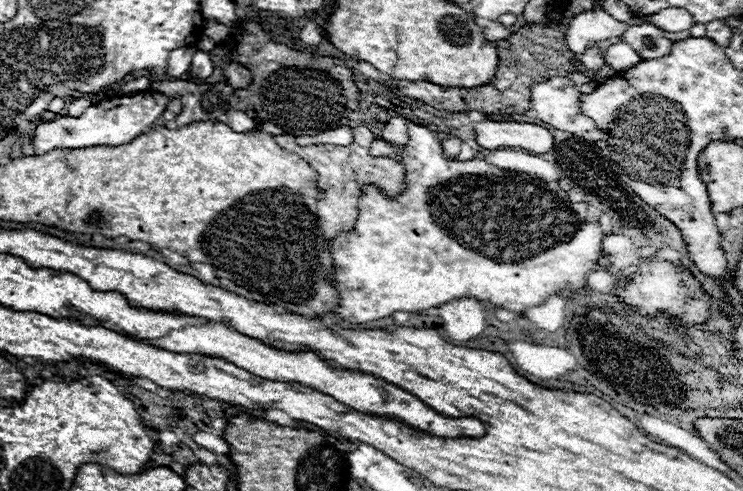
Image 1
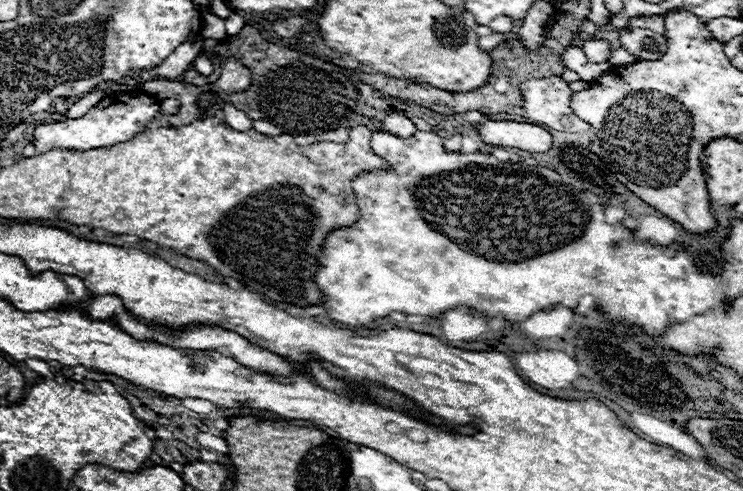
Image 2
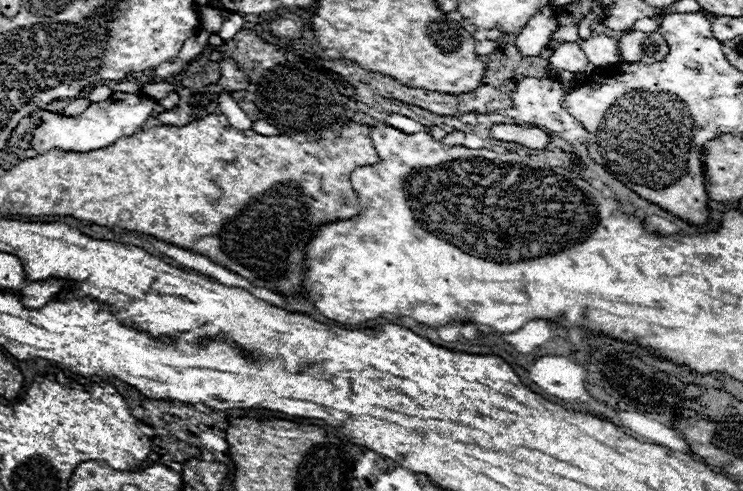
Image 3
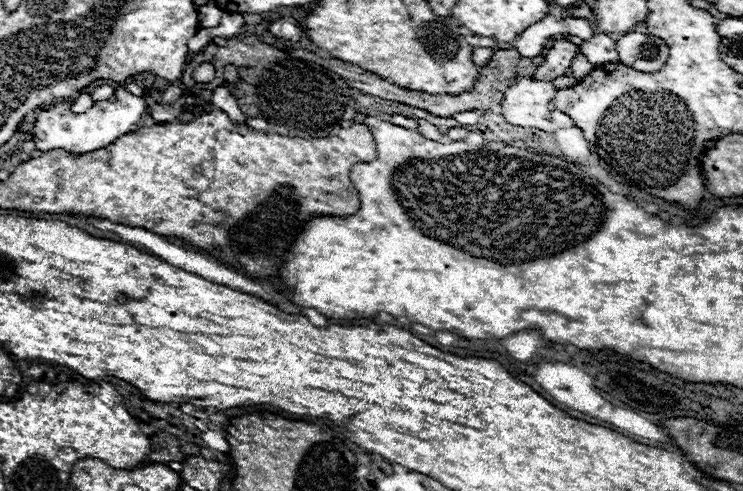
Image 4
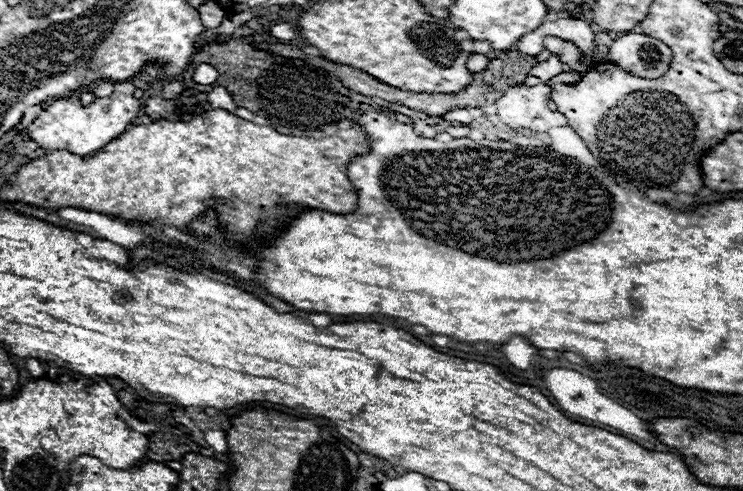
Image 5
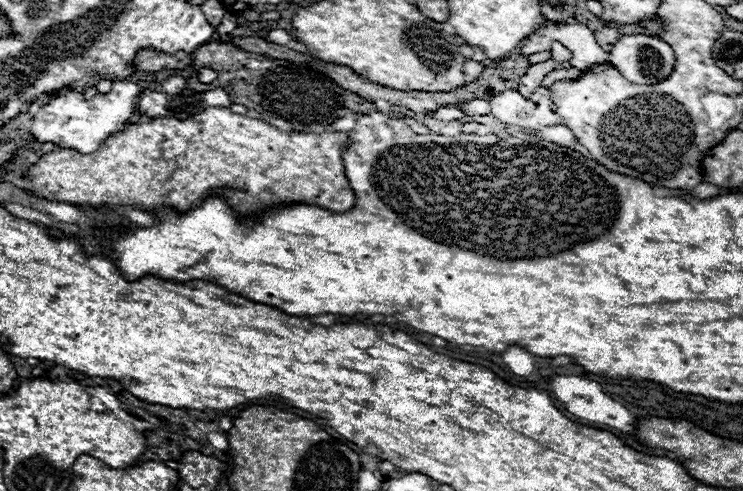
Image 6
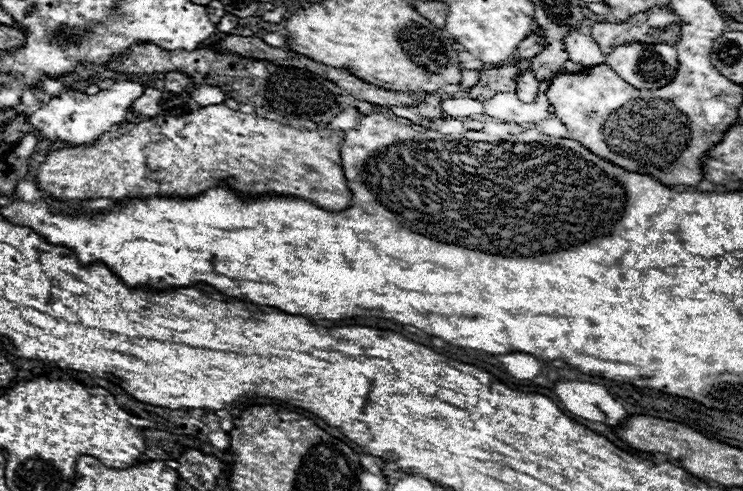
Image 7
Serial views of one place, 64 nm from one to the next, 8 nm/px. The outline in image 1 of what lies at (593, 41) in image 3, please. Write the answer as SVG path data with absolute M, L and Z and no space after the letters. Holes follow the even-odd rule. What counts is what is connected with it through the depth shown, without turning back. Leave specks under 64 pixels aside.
M590 46L590 48L586 48L586 52L582 54L582 60L584 60L584 66L586 66L586 68L596 70L596 68L600 68L600 66L604 64L604 54L602 54L602 50Z

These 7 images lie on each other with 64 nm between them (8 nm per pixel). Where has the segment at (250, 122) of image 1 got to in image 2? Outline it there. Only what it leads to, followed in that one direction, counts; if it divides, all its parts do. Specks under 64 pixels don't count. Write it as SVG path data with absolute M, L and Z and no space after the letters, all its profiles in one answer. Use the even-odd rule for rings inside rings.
M224 104L222 110L224 110L224 120L234 130L250 130L252 128L252 120L242 110L238 110L234 104Z

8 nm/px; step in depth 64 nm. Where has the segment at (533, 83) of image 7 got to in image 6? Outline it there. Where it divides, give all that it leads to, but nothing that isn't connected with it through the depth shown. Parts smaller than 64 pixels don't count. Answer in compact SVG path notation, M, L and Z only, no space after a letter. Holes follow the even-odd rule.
M546 60L546 62L540 62L540 64L530 66L530 68L526 70L524 78L520 80L518 92L520 92L524 98L530 98L530 96L532 96L532 92L540 86L542 78L544 78L550 70L554 70L554 68L558 68L558 64L556 64L554 60Z

